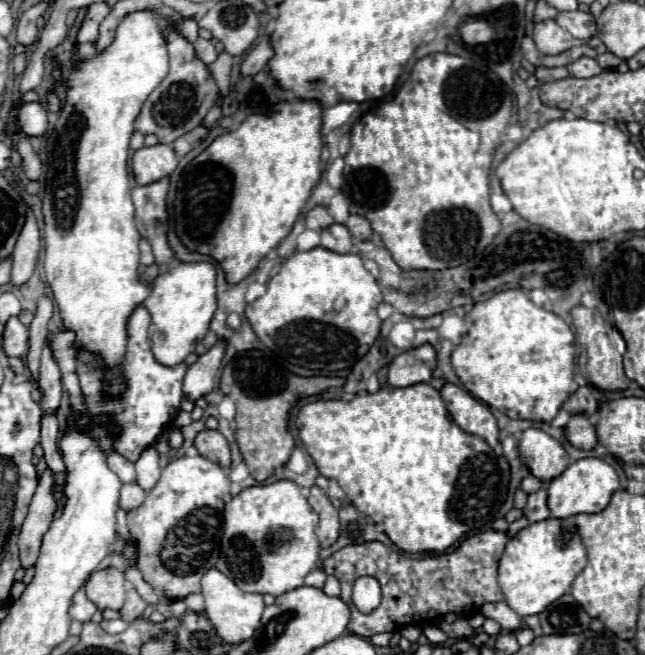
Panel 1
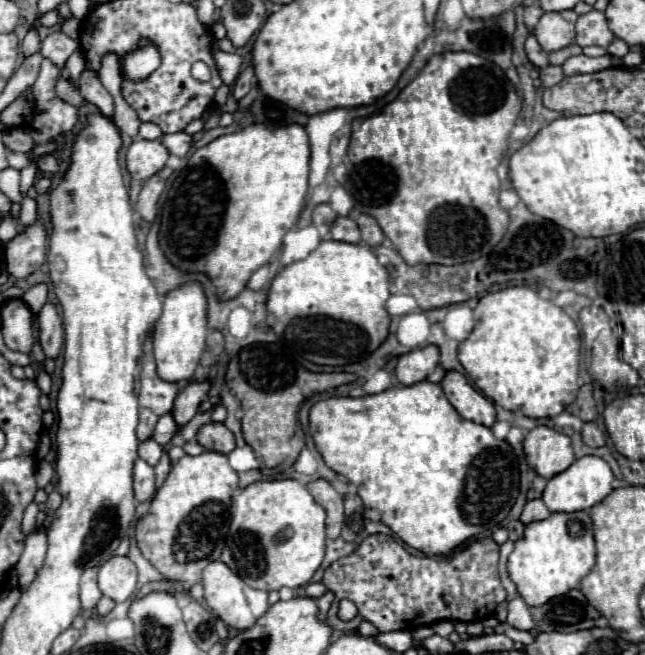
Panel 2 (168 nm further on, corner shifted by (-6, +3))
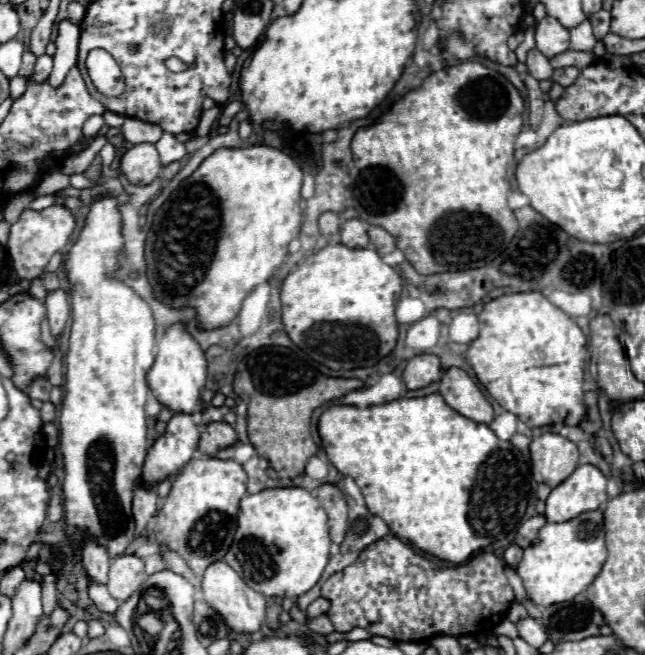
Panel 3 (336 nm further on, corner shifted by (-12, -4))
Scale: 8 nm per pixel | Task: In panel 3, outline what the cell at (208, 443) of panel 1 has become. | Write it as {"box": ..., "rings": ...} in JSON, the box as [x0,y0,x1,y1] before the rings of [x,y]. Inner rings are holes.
{"box":[198,421,236,455],"rings":[[[218,421],[218,423],[206,425],[204,433],[200,435],[198,449],[204,455],[216,455],[220,449],[226,449],[234,443],[236,443],[236,431],[228,423]]]}

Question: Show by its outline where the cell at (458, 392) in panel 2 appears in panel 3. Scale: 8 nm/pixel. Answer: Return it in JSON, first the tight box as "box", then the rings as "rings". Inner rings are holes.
{"box":[440,367,494,425],"rings":[[[452,367],[444,373],[440,381],[440,395],[454,411],[476,423],[490,425],[494,419],[494,409],[488,399],[482,395],[470,375],[458,367]]]}

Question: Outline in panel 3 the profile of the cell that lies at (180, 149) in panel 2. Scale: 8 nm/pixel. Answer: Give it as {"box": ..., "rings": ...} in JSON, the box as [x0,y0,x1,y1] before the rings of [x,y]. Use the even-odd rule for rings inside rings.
{"box":[156,133,186,165],"rings":[[[168,133],[162,135],[162,139],[156,143],[156,149],[158,149],[164,165],[168,165],[172,161],[180,161],[186,157],[186,147],[182,143],[178,143],[174,135],[168,135]]]}

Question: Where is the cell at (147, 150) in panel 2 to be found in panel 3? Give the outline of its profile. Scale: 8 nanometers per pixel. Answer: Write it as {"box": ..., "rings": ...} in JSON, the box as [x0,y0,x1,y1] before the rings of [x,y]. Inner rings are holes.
{"box":[120,143,162,185],"rings":[[[140,143],[126,151],[126,155],[120,161],[120,169],[130,183],[148,185],[158,177],[162,163],[152,143]]]}

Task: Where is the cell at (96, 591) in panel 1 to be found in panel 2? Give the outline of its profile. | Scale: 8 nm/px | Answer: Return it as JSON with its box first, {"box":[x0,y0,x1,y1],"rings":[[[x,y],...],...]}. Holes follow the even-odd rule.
{"box":[98,556,136,602],"rings":[[[112,556],[98,570],[98,586],[104,596],[124,602],[136,592],[136,564],[128,556]]]}

